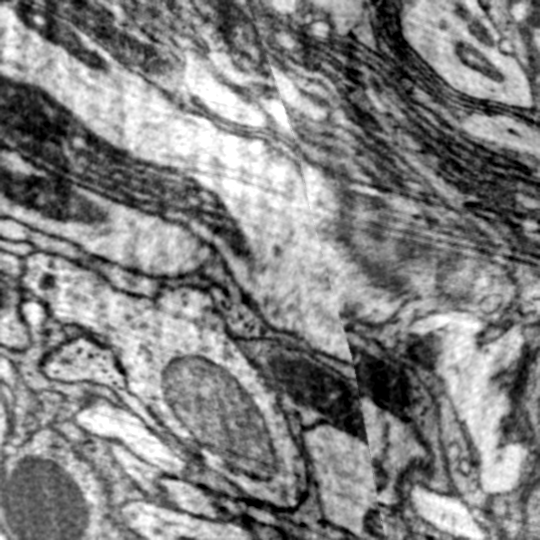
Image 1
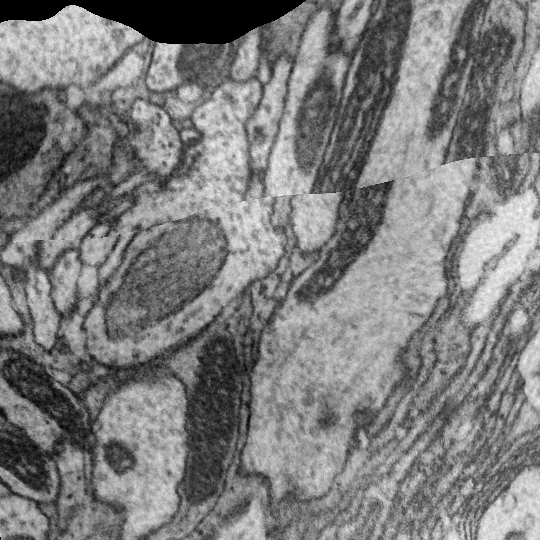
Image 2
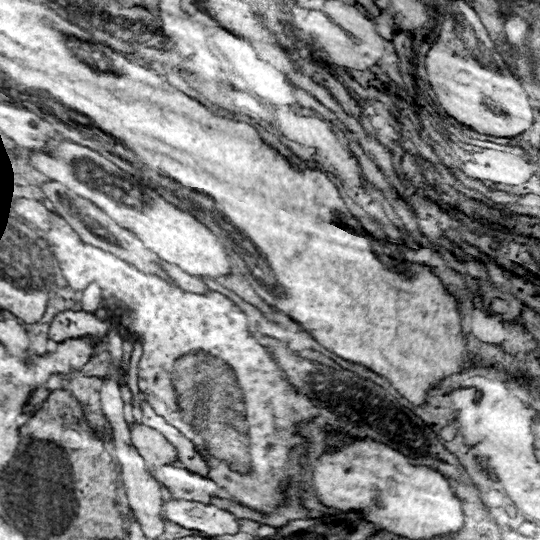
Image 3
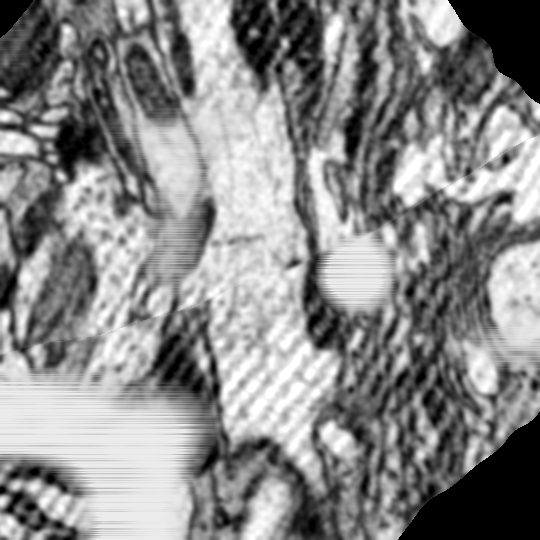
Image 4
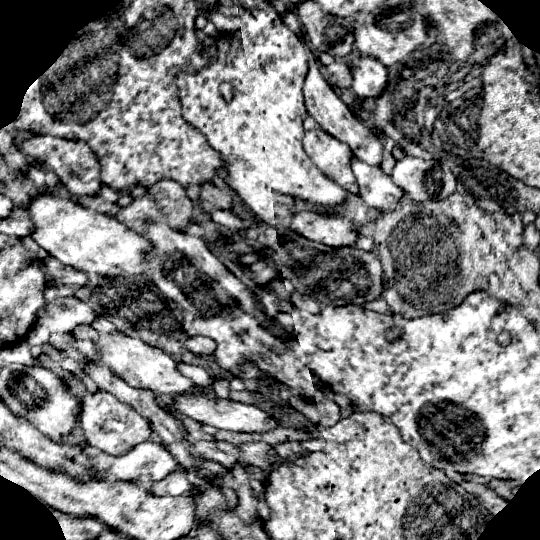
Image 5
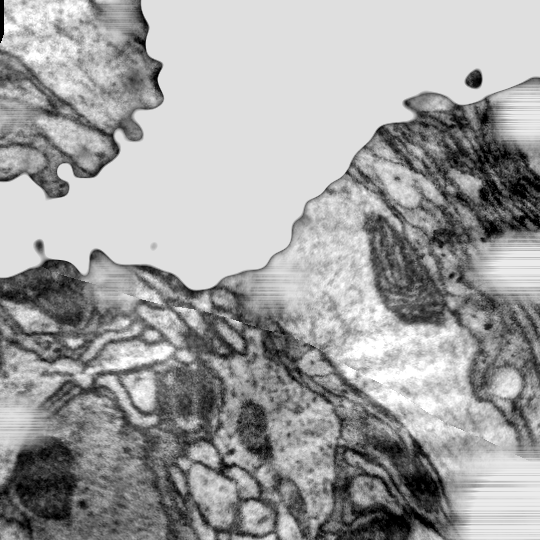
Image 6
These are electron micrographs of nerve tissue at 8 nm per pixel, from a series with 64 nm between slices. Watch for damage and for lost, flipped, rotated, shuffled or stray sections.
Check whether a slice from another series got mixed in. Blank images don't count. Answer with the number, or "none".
5

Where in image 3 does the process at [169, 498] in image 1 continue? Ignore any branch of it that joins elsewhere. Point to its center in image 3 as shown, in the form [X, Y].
[183, 486]

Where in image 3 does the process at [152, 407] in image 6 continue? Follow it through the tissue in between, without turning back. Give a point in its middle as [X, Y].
[144, 495]

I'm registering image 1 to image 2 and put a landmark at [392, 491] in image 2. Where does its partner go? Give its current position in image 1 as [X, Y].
[458, 179]

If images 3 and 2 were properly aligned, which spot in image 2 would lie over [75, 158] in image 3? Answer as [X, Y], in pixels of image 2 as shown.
[325, 100]

